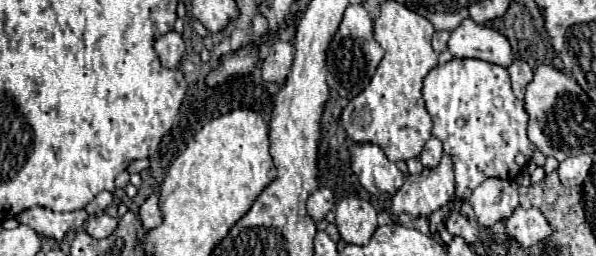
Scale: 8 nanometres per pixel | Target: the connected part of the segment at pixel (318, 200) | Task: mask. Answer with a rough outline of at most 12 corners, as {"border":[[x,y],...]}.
{"border":[[329,187],[317,189],[307,199],[313,221],[325,219],[335,205]]}

